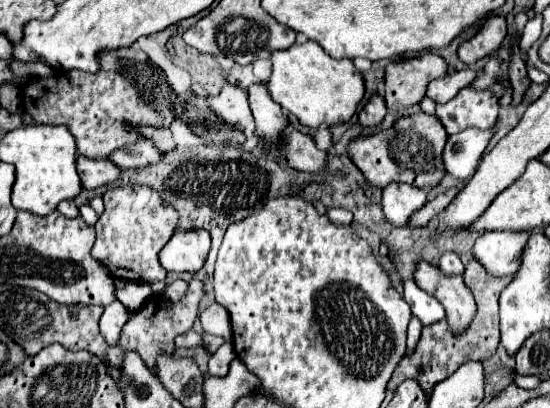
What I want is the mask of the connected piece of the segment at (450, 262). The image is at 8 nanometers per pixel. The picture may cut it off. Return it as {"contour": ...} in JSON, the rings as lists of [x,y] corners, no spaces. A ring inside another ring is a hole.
{"contour":[[[444,253],[440,257],[440,271],[446,275],[462,275],[464,273],[464,265],[460,261],[460,257],[456,253]]]}

